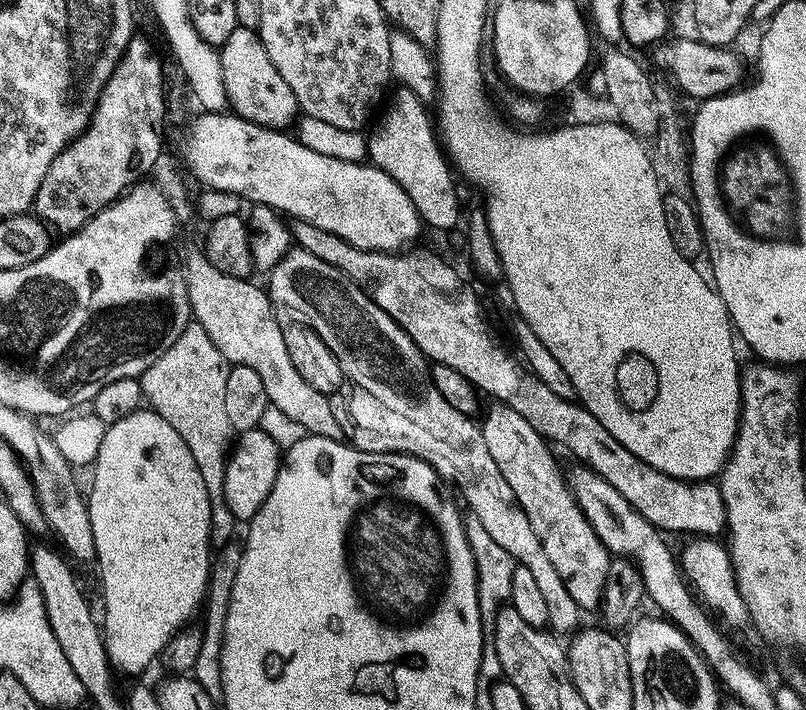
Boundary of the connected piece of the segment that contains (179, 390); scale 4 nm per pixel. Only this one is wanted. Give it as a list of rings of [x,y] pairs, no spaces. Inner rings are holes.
[[[189,324],[182,338],[140,379],[142,395],[149,407],[165,418],[181,434],[202,473],[211,502],[213,549],[220,550],[232,540],[238,521],[225,498],[225,476],[234,444],[234,433],[227,415],[227,379],[230,365],[213,344],[201,324]]]

